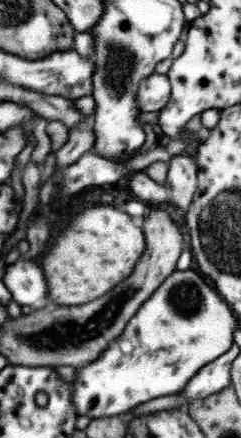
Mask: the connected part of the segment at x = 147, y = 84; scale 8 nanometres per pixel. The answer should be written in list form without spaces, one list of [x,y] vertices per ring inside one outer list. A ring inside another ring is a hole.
[[[152,73],[138,83],[135,101],[139,112],[159,111],[169,99],[170,85],[166,75]]]

